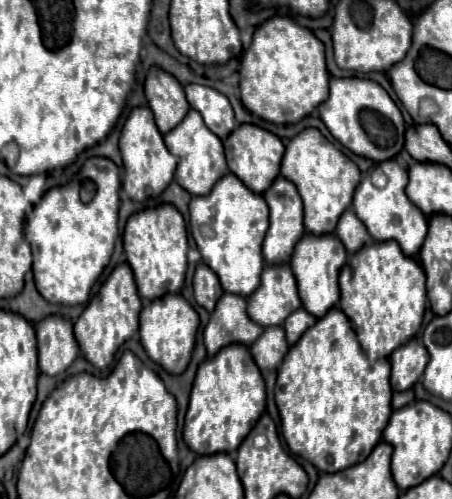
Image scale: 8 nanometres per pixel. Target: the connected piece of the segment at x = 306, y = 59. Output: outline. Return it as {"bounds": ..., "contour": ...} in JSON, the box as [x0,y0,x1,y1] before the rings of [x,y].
{"bounds":[240,16,328,124],"contour":[[[276,16],[254,32],[250,48],[240,60],[240,98],[256,116],[274,124],[296,124],[328,96],[324,44],[290,18]]]}

